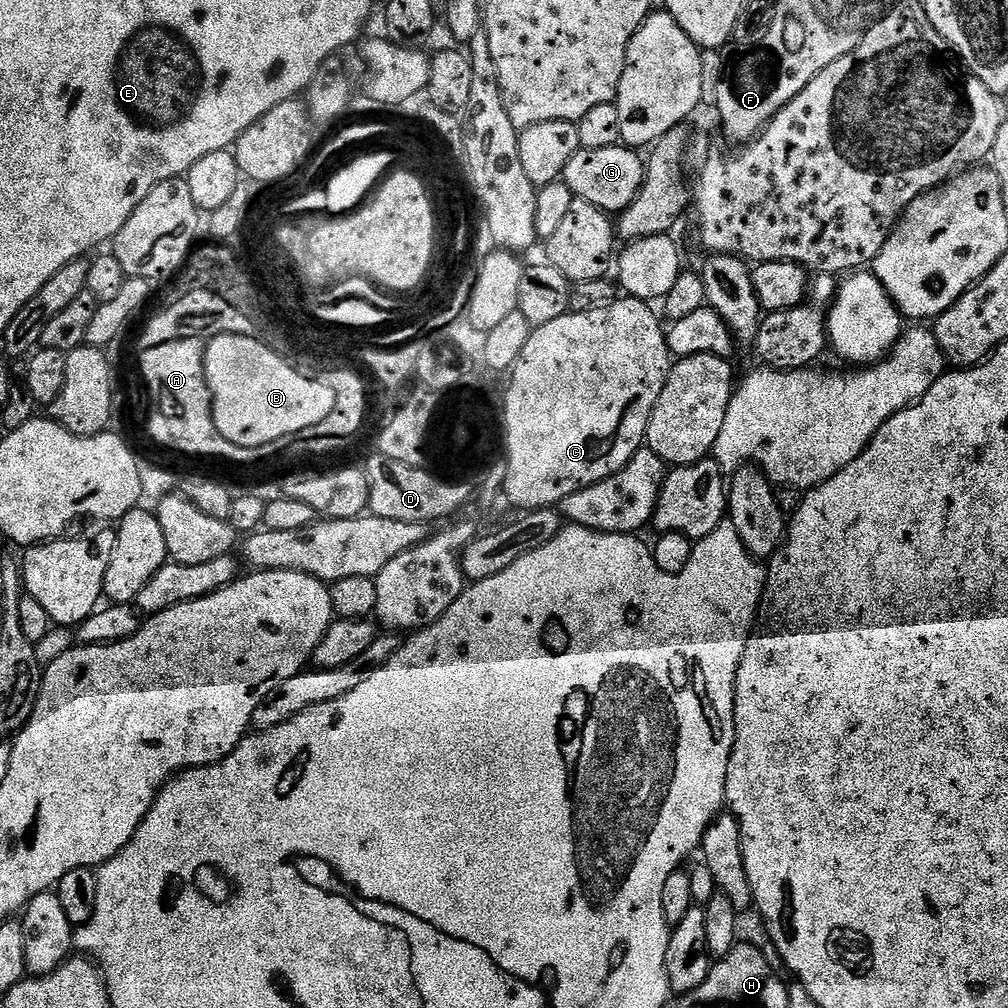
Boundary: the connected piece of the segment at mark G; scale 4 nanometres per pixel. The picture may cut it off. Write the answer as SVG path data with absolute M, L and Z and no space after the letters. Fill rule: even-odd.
M615 144L606 146L606 150L586 150L580 148L566 164L563 174L564 184L570 186L573 197L582 202L590 202L590 206L598 206L609 214L619 214L627 210L638 198L638 194L644 185L644 170L646 160L637 149Z

